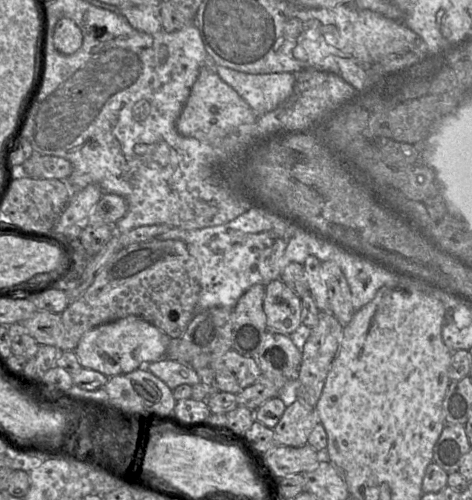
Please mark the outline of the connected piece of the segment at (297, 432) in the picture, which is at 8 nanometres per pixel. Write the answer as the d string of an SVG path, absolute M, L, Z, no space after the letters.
M297 399L286 407L278 424L273 428L274 439L280 446L304 446L316 423L315 407Z

